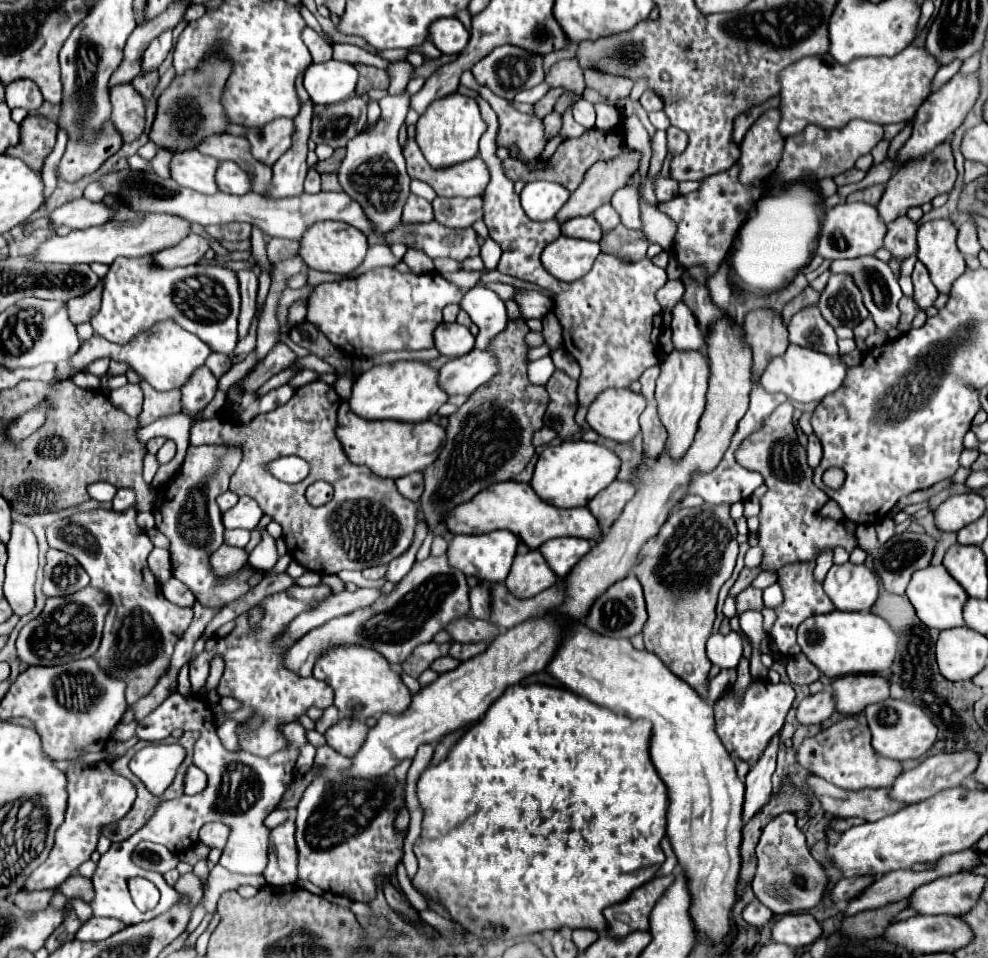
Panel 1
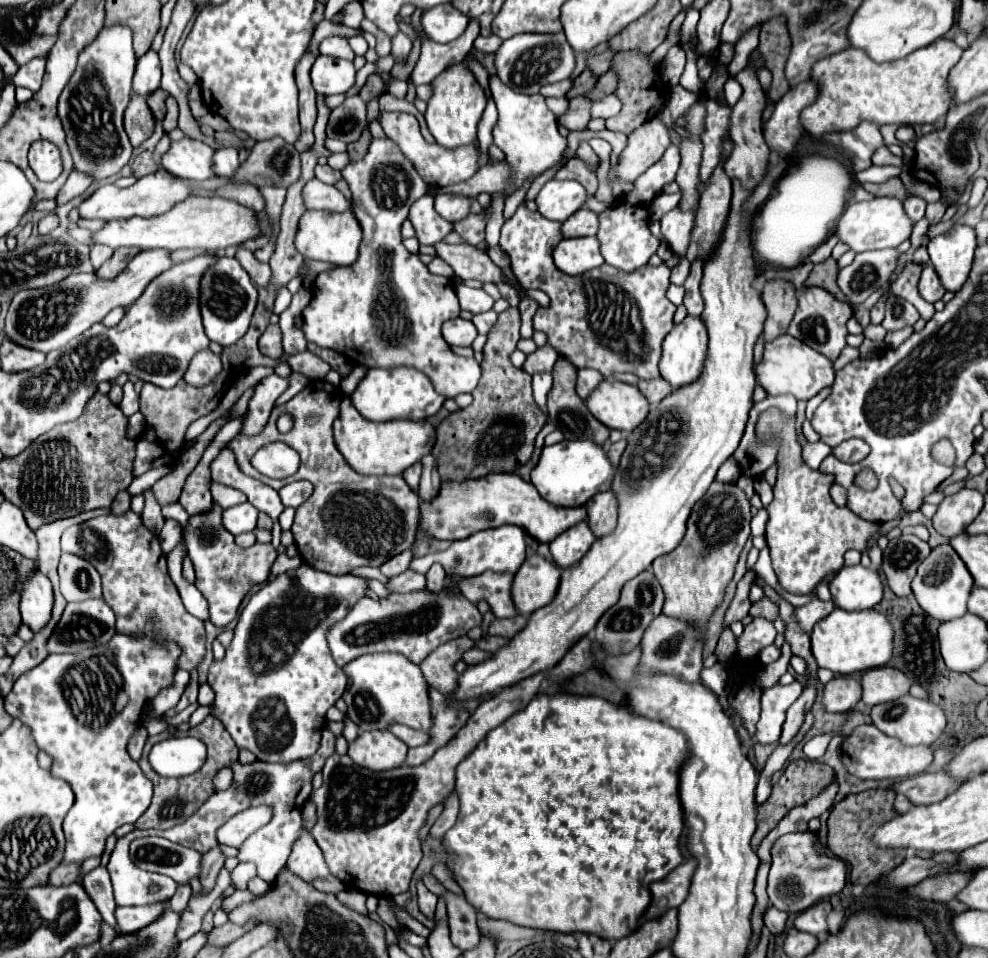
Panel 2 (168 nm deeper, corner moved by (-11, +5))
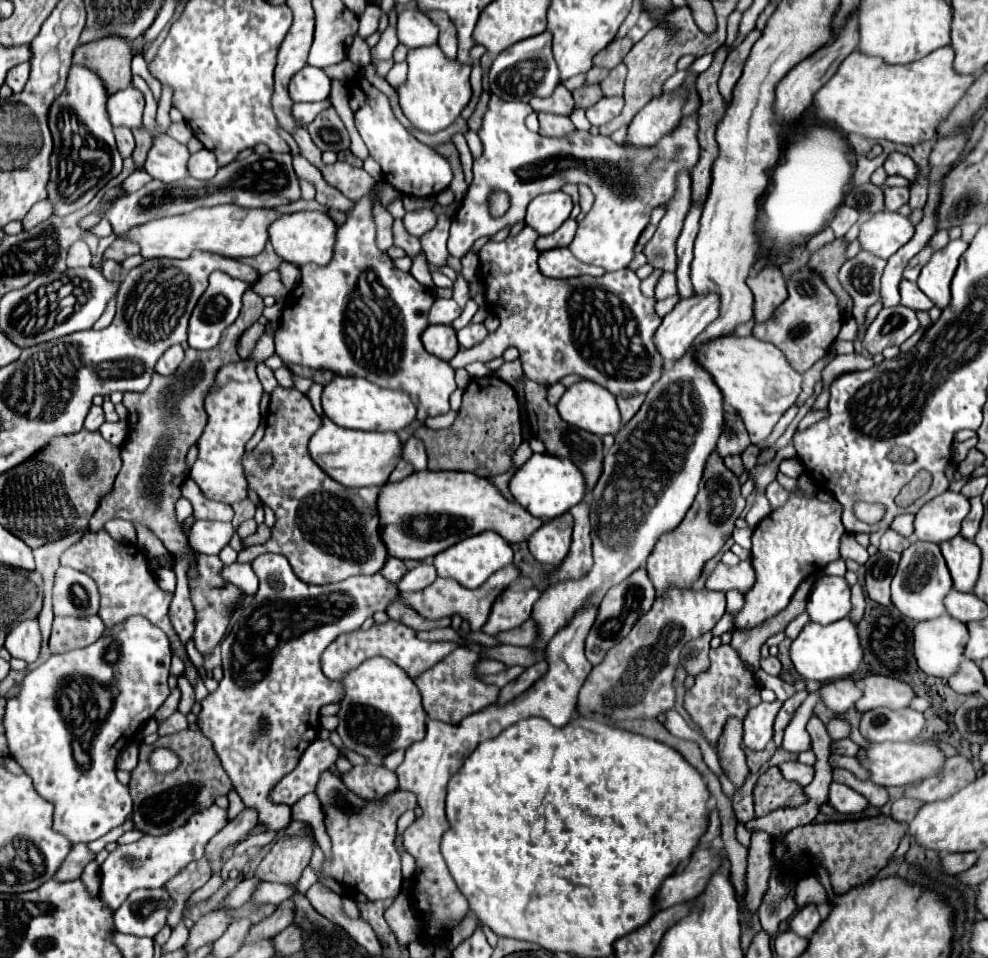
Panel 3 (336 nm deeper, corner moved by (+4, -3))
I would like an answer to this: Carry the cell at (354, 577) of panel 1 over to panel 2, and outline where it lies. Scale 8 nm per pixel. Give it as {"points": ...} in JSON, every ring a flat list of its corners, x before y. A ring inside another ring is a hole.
{"points":[[500,526,494,530,482,530,476,532,460,542,452,542,452,546,444,552,436,552,436,554,428,554,424,558,414,558,412,560,412,570,416,572,426,572,434,562,442,564,442,568,446,570,446,574,450,576,476,576,482,574,486,570,492,572,518,572,518,568,522,566,522,562,526,560,526,542,524,542,524,530,518,526]]}

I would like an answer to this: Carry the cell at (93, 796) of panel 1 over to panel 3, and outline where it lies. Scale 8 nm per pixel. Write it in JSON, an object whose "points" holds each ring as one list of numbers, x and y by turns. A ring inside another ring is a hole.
{"points":[[131,616,127,622,107,628,103,636,81,650,65,654,53,654,45,664,25,674,19,686,19,694,5,704,3,726,9,742,11,758,23,766,31,776,35,790,55,802,53,830,61,832,71,844,91,842,105,836,109,830,121,826,133,812,133,800,129,788,115,778,115,760,125,746,127,736,139,730,167,700,169,688,171,648,165,632,145,620,143,616],[87,742,87,764,79,764,73,756,73,744]]}

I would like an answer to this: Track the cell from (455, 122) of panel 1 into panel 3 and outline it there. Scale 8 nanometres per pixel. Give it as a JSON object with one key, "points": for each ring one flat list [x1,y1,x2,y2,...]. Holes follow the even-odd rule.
{"points":[[437,44,409,50,407,64,409,64,409,76,407,82,399,88,399,104,403,96,403,114,417,130,425,134,437,134,449,128,461,116,461,112,471,100,473,94,469,86,471,68,447,60]]}

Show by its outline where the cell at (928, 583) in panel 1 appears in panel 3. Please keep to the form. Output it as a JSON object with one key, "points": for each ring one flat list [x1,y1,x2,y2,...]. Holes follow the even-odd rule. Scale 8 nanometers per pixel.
{"points":[[913,542,901,556,899,570,893,576,891,582,891,600,897,606,897,610,915,622,921,620,933,620,945,614,943,600,953,590,953,578,947,570,947,564,941,556,941,550,937,544,931,542]]}

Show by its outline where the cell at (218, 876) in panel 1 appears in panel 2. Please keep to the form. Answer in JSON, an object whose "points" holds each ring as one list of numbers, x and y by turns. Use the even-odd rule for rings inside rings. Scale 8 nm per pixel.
{"points":[[240,862,238,868,232,872,232,882,238,886,238,890,246,888,246,882,256,876,256,866,252,862]]}

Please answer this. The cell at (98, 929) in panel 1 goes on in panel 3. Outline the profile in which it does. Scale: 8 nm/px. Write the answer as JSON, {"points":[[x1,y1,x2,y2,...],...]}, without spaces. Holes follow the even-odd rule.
{"points":[[165,888,135,890,113,914,113,926,121,934,153,938,165,924,173,900]]}

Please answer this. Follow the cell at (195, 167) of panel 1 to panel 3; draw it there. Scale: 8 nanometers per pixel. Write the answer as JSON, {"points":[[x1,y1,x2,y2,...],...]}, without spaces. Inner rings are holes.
{"points":[[165,136,155,138,147,162,145,162,145,172,165,184,185,180,187,174,187,162,189,162,189,150,187,146,179,144,177,140]]}

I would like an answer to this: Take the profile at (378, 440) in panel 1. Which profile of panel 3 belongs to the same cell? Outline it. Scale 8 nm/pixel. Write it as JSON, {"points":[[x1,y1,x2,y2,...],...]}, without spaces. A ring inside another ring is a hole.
{"points":[[323,418,323,426,313,434,309,442,309,454,333,480,343,486,383,486,397,462,403,458,403,442,395,432,345,430,329,418]]}

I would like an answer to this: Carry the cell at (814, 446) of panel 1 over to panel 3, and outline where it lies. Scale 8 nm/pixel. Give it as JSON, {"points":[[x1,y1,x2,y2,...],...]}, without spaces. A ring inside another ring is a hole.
{"points":[[797,458,783,460,781,466,779,466,779,470,781,470,785,476,791,476,791,478,799,478,799,476,805,472,805,468,801,466,801,462,799,462]]}

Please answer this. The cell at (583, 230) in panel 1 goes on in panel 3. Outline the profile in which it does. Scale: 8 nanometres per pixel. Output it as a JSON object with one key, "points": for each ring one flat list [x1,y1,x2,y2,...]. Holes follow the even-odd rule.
{"points":[[571,218,565,220,565,224,561,224,561,228,557,228,553,234,537,238,537,250,545,252,545,250,559,248,559,246,569,246,575,236,575,230,577,230,577,222]]}

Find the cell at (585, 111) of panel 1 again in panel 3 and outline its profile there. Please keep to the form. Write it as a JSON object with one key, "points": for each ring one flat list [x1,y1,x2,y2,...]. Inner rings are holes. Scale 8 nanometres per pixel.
{"points":[[601,98,595,106,587,110,587,120,593,126,603,126,611,122,623,108,623,98]]}

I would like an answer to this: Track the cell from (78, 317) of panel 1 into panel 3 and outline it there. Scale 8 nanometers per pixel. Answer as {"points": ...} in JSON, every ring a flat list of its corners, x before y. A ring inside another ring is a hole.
{"points":[[115,240,105,252,103,252,103,258,95,264,95,268,101,272,101,266,103,266,103,262,105,260,115,260,115,262,123,262,125,258,129,258,129,256,133,256,133,254,137,254,139,252,139,246,135,244,135,242,129,242,129,240]]}

